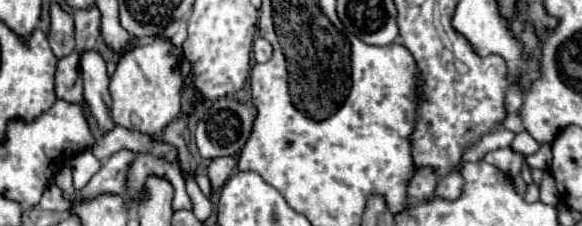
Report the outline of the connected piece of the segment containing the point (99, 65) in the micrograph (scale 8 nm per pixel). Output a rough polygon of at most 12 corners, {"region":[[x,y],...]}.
{"region":[[84,52],[84,102],[102,132],[114,128],[106,62]]}

